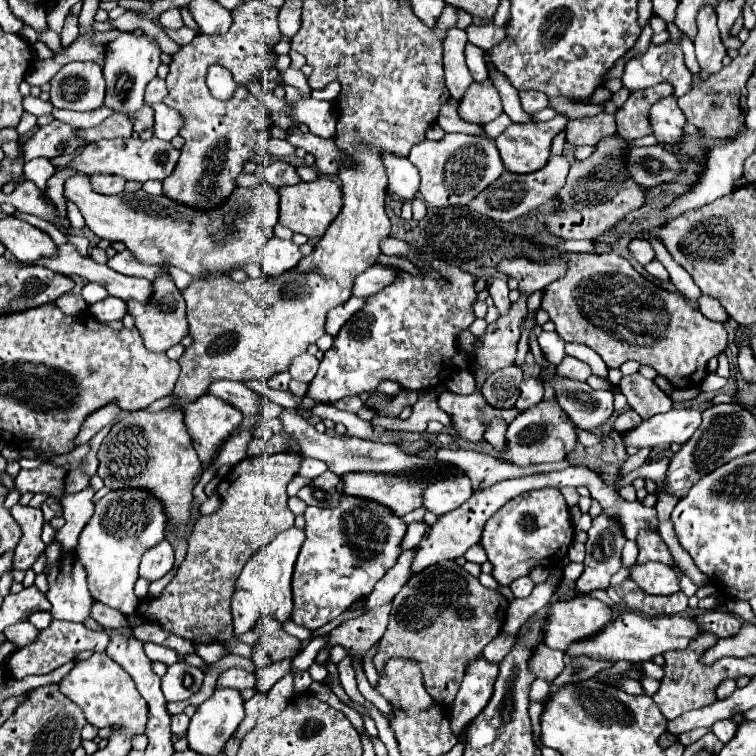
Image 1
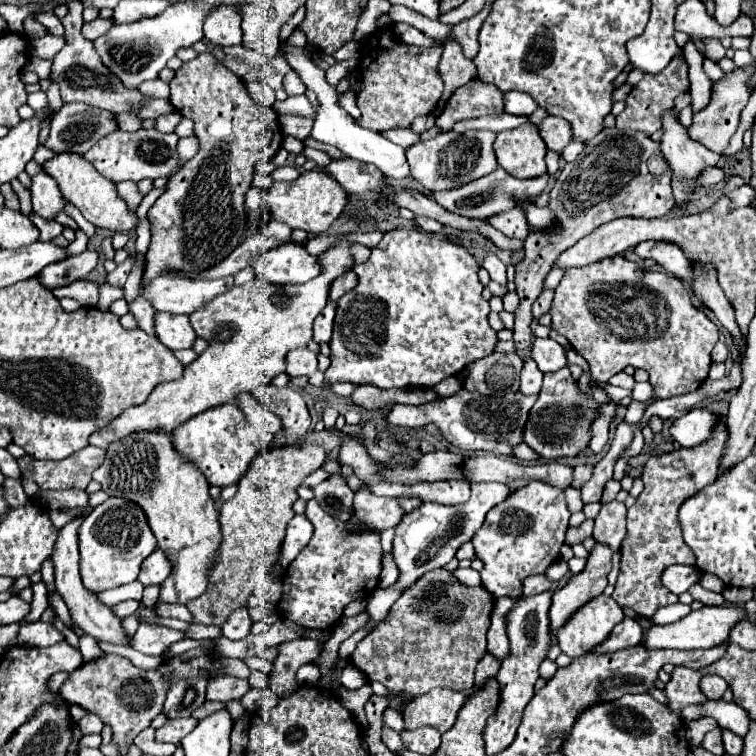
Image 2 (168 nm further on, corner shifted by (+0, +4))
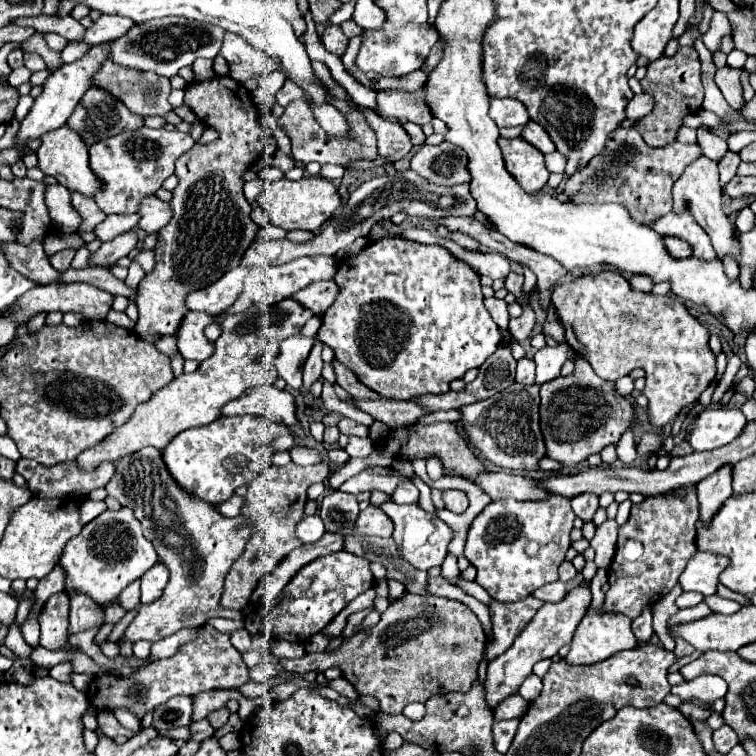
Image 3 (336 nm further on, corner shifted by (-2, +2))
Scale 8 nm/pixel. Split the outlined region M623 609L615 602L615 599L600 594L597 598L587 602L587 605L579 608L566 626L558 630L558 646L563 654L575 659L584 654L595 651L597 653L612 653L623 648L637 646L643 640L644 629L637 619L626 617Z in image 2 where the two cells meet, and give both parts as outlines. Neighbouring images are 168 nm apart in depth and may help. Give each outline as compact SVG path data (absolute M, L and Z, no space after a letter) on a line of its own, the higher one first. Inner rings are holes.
M600 594L579 608L566 626L558 630L558 646L563 654L575 659L591 653L603 644L613 627L626 617L615 599Z
M625 617L622 622L613 627L613 631L607 640L594 648L597 653L612 653L623 648L631 648L637 646L643 640L644 629L637 619Z

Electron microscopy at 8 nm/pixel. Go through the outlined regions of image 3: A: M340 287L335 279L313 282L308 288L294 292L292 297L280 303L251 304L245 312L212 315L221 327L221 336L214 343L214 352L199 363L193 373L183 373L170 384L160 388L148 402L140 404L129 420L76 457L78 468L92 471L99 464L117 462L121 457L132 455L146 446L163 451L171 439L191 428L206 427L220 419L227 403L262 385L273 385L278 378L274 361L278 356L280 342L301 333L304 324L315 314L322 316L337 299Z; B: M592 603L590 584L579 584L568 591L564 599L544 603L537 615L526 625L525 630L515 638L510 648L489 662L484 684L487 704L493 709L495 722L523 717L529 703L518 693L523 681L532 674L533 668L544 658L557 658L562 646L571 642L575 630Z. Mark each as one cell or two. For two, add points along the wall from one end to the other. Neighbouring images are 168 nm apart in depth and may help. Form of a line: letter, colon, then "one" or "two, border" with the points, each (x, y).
A: two, border (292, 297), (304, 305), (315, 313)
B: two, border (517, 693), (507, 695), (493, 709)

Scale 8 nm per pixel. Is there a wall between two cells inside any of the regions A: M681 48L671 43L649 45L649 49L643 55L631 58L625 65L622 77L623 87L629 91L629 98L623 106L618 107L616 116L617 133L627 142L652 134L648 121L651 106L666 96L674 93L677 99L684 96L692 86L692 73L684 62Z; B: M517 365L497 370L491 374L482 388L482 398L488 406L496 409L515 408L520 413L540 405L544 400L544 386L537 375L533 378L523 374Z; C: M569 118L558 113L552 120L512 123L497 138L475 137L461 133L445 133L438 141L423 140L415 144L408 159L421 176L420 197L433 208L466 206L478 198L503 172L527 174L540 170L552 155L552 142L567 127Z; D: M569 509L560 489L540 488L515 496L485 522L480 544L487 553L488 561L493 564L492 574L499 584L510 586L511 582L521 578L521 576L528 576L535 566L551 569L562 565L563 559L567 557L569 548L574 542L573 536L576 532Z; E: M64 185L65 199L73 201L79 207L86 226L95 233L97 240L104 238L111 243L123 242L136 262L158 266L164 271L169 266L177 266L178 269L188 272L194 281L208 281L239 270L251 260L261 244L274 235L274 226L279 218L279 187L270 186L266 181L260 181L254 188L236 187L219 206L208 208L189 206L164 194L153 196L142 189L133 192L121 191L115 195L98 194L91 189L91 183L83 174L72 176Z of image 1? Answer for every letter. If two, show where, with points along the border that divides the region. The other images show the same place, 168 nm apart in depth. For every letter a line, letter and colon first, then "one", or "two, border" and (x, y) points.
A: two, border (673, 92), (672, 86), (668, 82), (660, 82), (630, 93)
B: two, border (525, 375), (519, 386), (519, 395), (515, 400), (514, 407)
C: two, border (494, 139), (499, 157), (506, 170)
D: one
E: one

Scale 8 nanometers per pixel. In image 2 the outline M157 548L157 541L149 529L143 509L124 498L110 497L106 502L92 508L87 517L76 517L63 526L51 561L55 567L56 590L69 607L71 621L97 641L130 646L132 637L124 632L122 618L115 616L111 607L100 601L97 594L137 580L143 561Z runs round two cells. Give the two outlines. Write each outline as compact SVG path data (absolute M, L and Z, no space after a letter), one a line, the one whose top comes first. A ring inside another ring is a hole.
M110 497L91 509L79 526L77 541L83 586L95 595L137 580L143 561L158 548L143 509L119 497Z
M76 517L76 519L73 519L73 521L60 529L58 543L55 545L54 557L51 559L55 567L56 590L59 592L59 596L65 601L67 607L69 607L71 621L77 624L83 632L87 632L89 636L92 636L97 641L130 646L132 637L126 635L124 632L122 618L115 616L111 607L105 605L97 595L83 586L80 576L80 552L77 541L77 532L83 520L84 517Z

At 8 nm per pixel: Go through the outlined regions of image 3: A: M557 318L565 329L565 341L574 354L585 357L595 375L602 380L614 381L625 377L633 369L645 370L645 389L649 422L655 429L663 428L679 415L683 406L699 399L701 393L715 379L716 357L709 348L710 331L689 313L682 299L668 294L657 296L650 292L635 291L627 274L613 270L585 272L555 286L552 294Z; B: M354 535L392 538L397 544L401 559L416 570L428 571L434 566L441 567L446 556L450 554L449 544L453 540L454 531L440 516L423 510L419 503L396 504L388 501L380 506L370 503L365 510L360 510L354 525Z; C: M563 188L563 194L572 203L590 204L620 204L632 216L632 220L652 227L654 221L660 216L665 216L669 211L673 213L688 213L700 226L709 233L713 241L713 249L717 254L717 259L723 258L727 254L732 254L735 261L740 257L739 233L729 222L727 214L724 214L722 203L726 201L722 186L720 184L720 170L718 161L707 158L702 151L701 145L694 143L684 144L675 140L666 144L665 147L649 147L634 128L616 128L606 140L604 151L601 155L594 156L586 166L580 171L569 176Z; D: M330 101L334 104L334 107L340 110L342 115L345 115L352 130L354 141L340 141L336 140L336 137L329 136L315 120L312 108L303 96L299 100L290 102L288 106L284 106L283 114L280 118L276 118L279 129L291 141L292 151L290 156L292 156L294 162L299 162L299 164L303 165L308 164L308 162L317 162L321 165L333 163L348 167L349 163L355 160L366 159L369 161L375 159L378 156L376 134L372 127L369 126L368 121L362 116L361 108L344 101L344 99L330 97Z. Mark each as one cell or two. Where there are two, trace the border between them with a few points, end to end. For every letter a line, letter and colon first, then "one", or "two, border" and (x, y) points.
A: one
B: two, border (379, 506), (393, 524), (392, 537)
C: two, border (704, 155), (700, 155), (693, 160), (672, 184), (672, 210)
D: one

